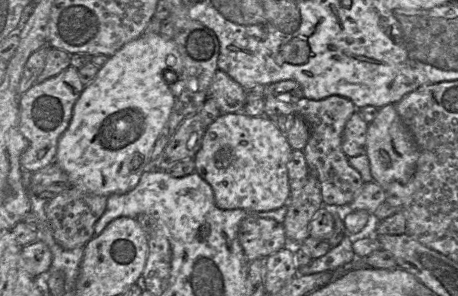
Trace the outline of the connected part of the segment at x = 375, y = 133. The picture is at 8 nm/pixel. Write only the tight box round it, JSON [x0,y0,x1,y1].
[366,104,419,189]

